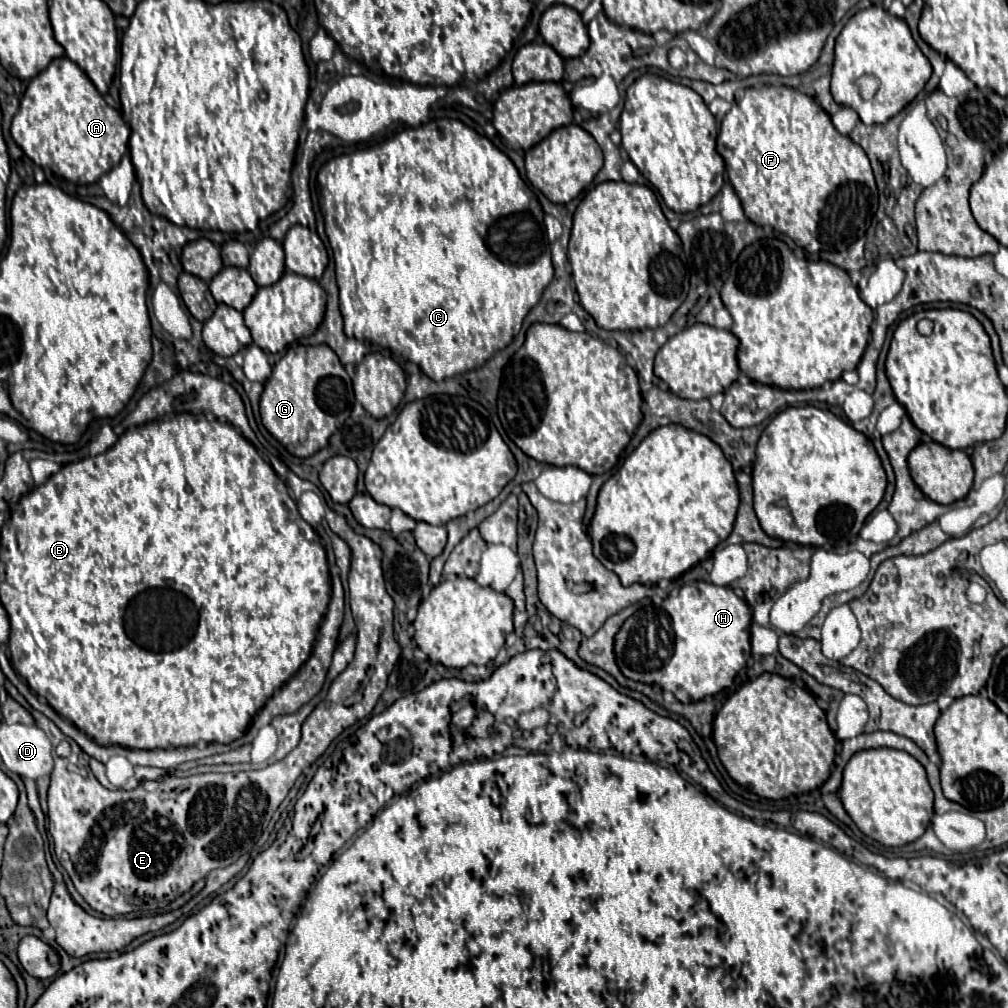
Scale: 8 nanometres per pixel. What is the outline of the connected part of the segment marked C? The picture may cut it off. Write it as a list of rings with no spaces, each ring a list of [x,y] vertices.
[[[431,120],[419,128],[407,128],[393,136],[391,140],[373,146],[369,150],[337,156],[323,164],[317,182],[323,190],[323,216],[325,232],[333,250],[337,286],[339,286],[339,306],[345,318],[345,332],[349,338],[369,340],[391,352],[397,352],[409,362],[415,362],[431,380],[441,382],[455,374],[463,374],[483,366],[495,352],[507,348],[515,334],[521,330],[521,322],[527,312],[541,300],[543,290],[553,278],[551,248],[545,240],[543,210],[537,200],[533,202],[533,192],[521,180],[515,164],[499,152],[487,138],[479,136],[475,130],[467,128],[459,120]]]

